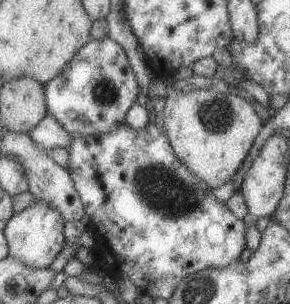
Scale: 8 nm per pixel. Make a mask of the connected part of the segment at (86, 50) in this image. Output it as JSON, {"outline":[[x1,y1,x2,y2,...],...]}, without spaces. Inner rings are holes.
{"outline":[[110,36,91,39,70,60,66,69,45,85,48,114,73,138,101,136,125,122,126,112,140,91,125,49]]}

